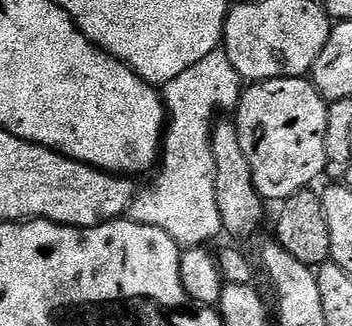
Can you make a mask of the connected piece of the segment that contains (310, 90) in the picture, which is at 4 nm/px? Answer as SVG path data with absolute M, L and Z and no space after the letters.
M308 77L303 78L272 78L266 82L254 82L244 87L241 95L241 103L237 105L235 111L235 121L237 123L237 131L239 132L239 144L243 144L243 152L247 155L247 164L251 164L251 176L255 188L260 192L262 199L271 201L274 204L280 204L286 198L290 198L292 194L297 194L299 191L312 187L313 181L319 179L325 172L325 137L327 136L327 112L328 105L318 90L313 87L312 81Z

